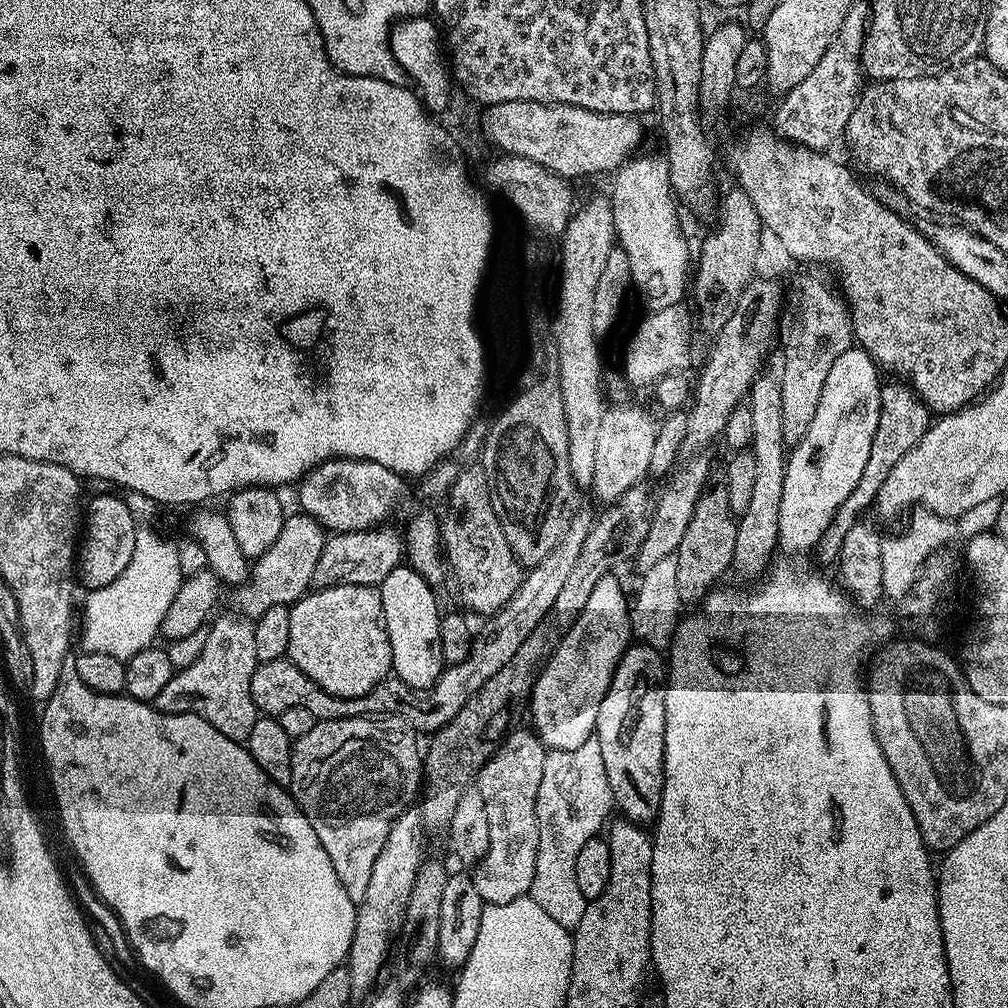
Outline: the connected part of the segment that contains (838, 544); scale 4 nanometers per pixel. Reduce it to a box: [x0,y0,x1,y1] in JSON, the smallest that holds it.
[814,383,930,565]

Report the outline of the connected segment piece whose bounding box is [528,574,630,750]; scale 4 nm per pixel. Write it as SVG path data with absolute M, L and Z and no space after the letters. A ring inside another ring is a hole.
M609 574L594 586L586 610L578 614L578 622L560 640L560 644L545 661L532 686L528 699L528 711L532 714L533 731L547 749L574 750L595 733L599 707L612 681L612 671L622 658L624 649L630 644L629 597L616 585L615 575Z

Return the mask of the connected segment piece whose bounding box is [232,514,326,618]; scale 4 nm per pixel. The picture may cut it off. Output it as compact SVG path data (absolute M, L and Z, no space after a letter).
M285 515L284 525L277 541L264 554L254 560L243 584L235 585L232 600L239 615L255 618L266 614L270 606L293 605L313 587L314 566L322 558L326 530L313 516Z

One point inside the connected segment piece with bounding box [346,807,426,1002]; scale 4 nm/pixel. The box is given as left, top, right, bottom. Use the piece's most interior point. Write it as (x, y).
(379, 916)

